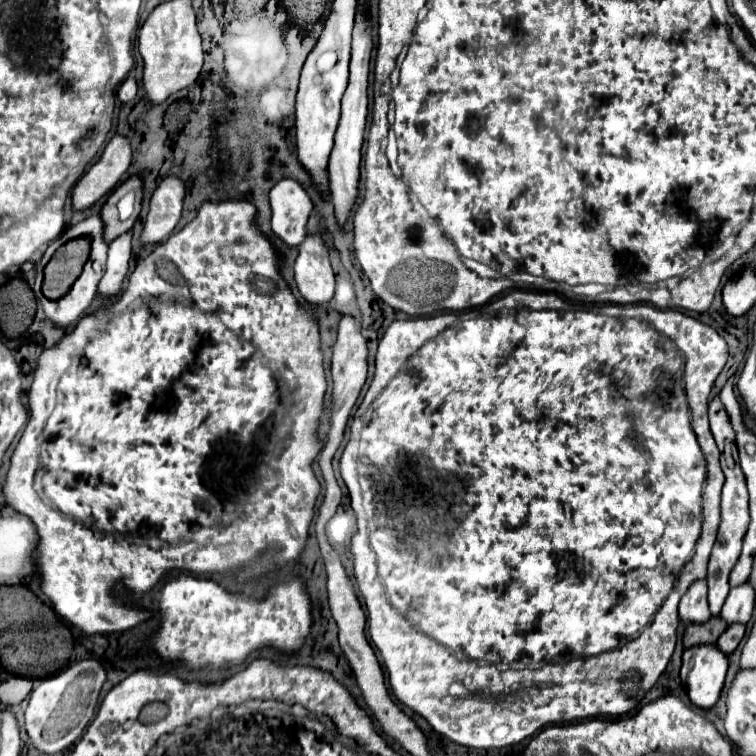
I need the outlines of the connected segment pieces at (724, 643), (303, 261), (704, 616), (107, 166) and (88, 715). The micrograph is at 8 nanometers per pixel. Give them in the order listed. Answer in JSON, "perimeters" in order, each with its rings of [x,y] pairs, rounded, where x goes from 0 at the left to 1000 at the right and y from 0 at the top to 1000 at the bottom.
{"perimeters":[[[[967,825],[967,828],[962,828],[962,833],[956,836],[956,841],[951,841],[948,854],[956,857],[959,865],[967,865],[967,862],[978,854],[983,839],[985,839],[985,828],[983,828],[983,825]]],[[[411,310],[396,325],[390,347],[390,373],[409,402],[433,402],[440,392],[443,368],[435,344],[435,328],[425,310]]],[[[919,767],[898,796],[898,817],[911,823],[935,823],[940,817],[935,799],[935,767]]],[[[155,177],[144,185],[128,217],[123,217],[97,249],[97,278],[112,278],[123,272],[134,259],[144,257],[157,243],[171,217],[173,190],[165,180]]],[[[126,870],[97,876],[81,889],[57,897],[54,905],[41,915],[41,926],[33,942],[33,966],[44,987],[60,997],[73,997],[99,984],[126,947],[139,897],[142,886]]]]}

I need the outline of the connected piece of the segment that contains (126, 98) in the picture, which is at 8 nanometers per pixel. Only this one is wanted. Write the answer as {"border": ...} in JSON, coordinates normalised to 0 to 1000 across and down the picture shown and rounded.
{"border":[[[168,101],[168,103],[160,108],[155,127],[157,127],[163,135],[176,135],[179,127],[181,127],[181,119],[184,119],[184,108],[181,108],[176,101]]]}

